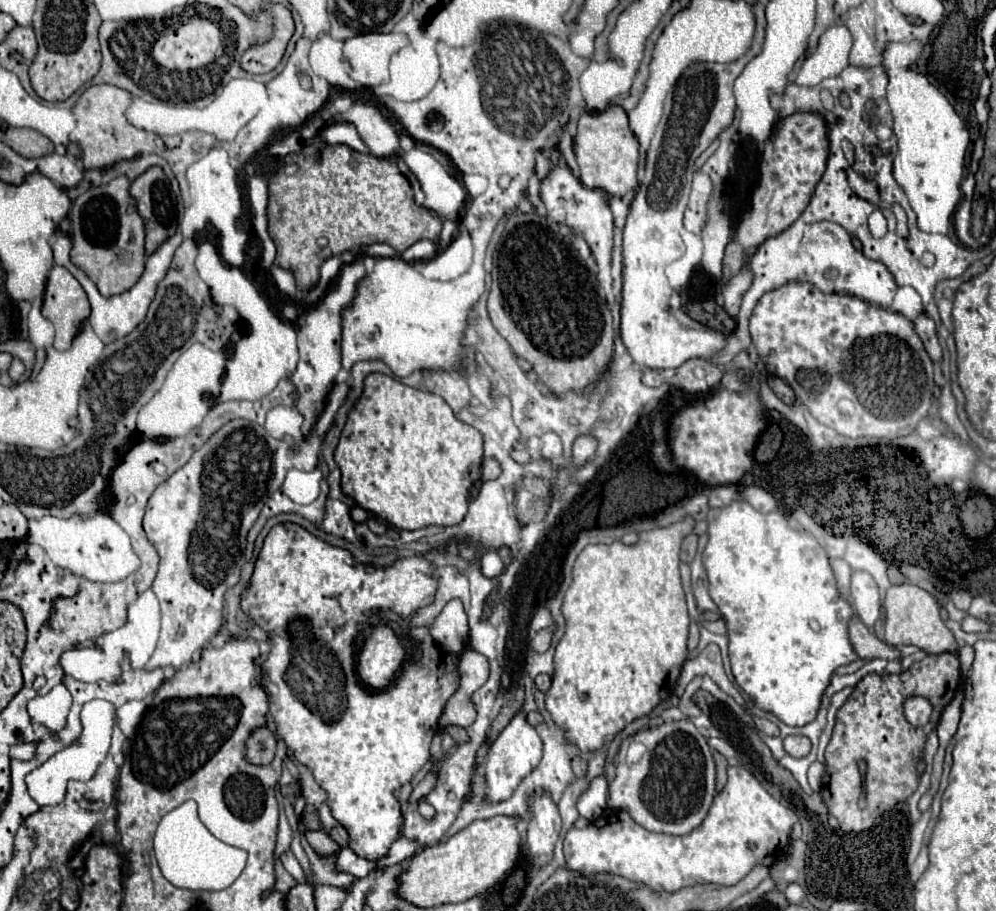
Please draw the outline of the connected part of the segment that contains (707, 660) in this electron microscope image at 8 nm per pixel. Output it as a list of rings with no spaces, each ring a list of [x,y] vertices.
[[[708,645],[698,657],[684,661],[674,693],[680,697],[680,695],[684,693],[684,689],[686,689],[686,685],[688,685],[696,675],[708,675],[712,681],[718,683],[718,687],[720,687],[724,693],[732,695],[740,705],[744,705],[742,695],[740,695],[738,689],[728,681],[728,677],[726,677],[726,673],[724,673],[718,645]]]

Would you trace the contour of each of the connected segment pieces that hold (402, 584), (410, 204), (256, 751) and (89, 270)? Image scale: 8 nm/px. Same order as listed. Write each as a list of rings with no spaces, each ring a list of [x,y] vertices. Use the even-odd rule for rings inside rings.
[[[278,523],[270,529],[270,533],[264,539],[264,545],[258,553],[256,565],[254,565],[254,573],[250,577],[248,587],[242,591],[242,611],[256,623],[260,625],[266,633],[268,633],[268,643],[270,643],[270,655],[262,665],[262,687],[266,689],[268,701],[270,701],[270,715],[274,715],[274,723],[278,733],[284,737],[286,747],[294,751],[294,757],[298,763],[306,765],[308,769],[312,769],[314,779],[320,783],[320,787],[328,793],[328,807],[334,815],[334,819],[338,823],[342,823],[342,827],[348,831],[350,835],[350,849],[354,849],[358,855],[366,857],[366,859],[378,859],[384,857],[388,853],[388,847],[398,839],[398,831],[402,827],[402,815],[400,815],[400,803],[394,799],[394,789],[398,789],[400,785],[408,783],[418,769],[430,759],[430,741],[438,729],[438,719],[444,711],[444,705],[448,703],[448,699],[454,695],[454,691],[458,689],[458,665],[452,667],[444,667],[446,661],[446,653],[442,649],[434,649],[432,647],[432,639],[430,639],[430,631],[426,627],[410,627],[408,629],[408,637],[414,641],[412,647],[412,655],[410,659],[404,663],[402,671],[398,673],[396,681],[392,681],[386,689],[380,691],[372,691],[368,687],[364,687],[358,681],[358,673],[356,673],[356,637],[358,633],[364,629],[364,623],[372,617],[372,615],[380,615],[386,611],[394,611],[398,617],[412,621],[414,613],[422,607],[428,607],[434,601],[434,593],[436,593],[438,581],[436,581],[436,567],[424,559],[422,555],[412,555],[412,557],[404,557],[398,559],[394,565],[390,567],[376,567],[376,565],[364,565],[360,561],[354,559],[354,555],[348,549],[342,547],[334,547],[328,545],[326,541],[322,541],[320,537],[308,533],[304,527],[296,525],[296,523]]]
[[[322,137],[308,139],[298,155],[300,171],[288,177],[284,169],[268,179],[268,233],[276,243],[276,265],[290,269],[296,277],[298,289],[310,289],[320,277],[320,265],[338,253],[358,251],[364,243],[388,243],[396,253],[402,253],[418,239],[438,239],[442,219],[414,201],[414,191],[398,165],[386,157],[358,153],[348,145],[330,145]]]
[[[262,725],[252,731],[246,741],[246,758],[252,765],[270,765],[276,753],[276,739],[272,731]]]
[[[120,175],[104,185],[90,187],[74,201],[68,217],[74,221],[70,251],[72,263],[96,283],[104,297],[128,291],[146,267],[144,221],[130,195],[128,177]],[[130,235],[134,235],[134,243],[128,243]]]

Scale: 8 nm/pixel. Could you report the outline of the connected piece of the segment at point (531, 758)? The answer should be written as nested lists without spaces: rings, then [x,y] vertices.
[[[520,709],[512,721],[504,727],[504,731],[496,737],[488,763],[486,763],[486,789],[488,797],[492,801],[502,801],[512,795],[512,791],[518,787],[518,783],[538,765],[542,757],[542,741],[536,733],[536,729],[526,721],[526,713]]]

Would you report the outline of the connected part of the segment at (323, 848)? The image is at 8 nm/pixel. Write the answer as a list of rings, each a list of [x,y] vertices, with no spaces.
[[[323,829],[307,831],[305,837],[316,853],[330,855],[337,853],[341,848],[332,837]]]

